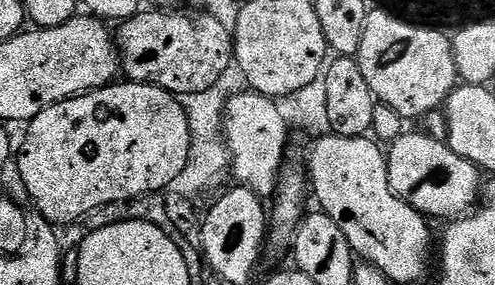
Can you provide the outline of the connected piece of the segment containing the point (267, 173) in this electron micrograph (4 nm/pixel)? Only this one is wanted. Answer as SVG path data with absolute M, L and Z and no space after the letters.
M243 92L230 99L225 113L225 140L230 149L233 181L256 192L263 200L269 199L278 188L290 135L291 126L284 122L275 99L253 92Z

